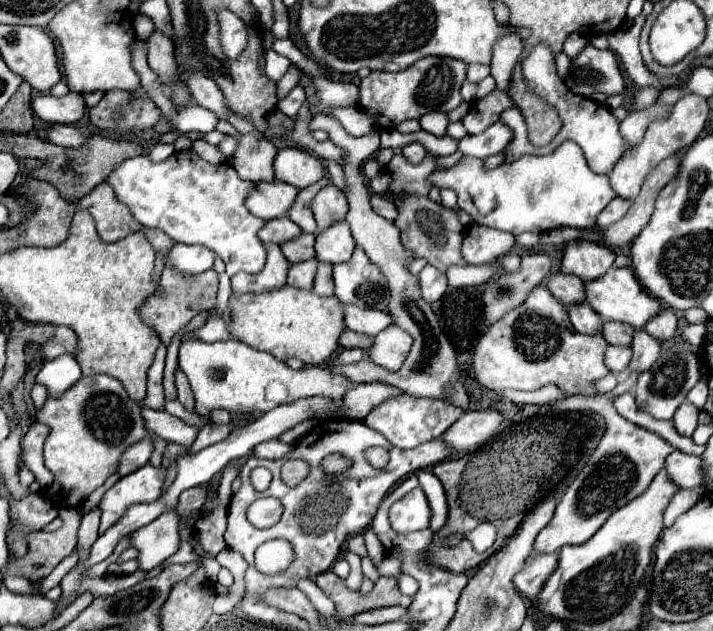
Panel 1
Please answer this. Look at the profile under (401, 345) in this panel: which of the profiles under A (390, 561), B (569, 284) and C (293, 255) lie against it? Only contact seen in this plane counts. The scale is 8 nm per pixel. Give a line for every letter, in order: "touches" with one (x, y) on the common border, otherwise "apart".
A: apart
B: apart
C: apart

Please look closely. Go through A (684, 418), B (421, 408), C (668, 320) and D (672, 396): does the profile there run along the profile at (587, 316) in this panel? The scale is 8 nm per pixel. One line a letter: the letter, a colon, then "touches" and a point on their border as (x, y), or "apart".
A: apart
B: apart
C: apart
D: apart

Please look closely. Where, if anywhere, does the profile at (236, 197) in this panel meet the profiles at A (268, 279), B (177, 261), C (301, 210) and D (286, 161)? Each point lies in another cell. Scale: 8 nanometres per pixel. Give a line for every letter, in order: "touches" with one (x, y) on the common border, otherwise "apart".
A: touches (258, 271)
B: touches (199, 244)
C: apart
D: apart

